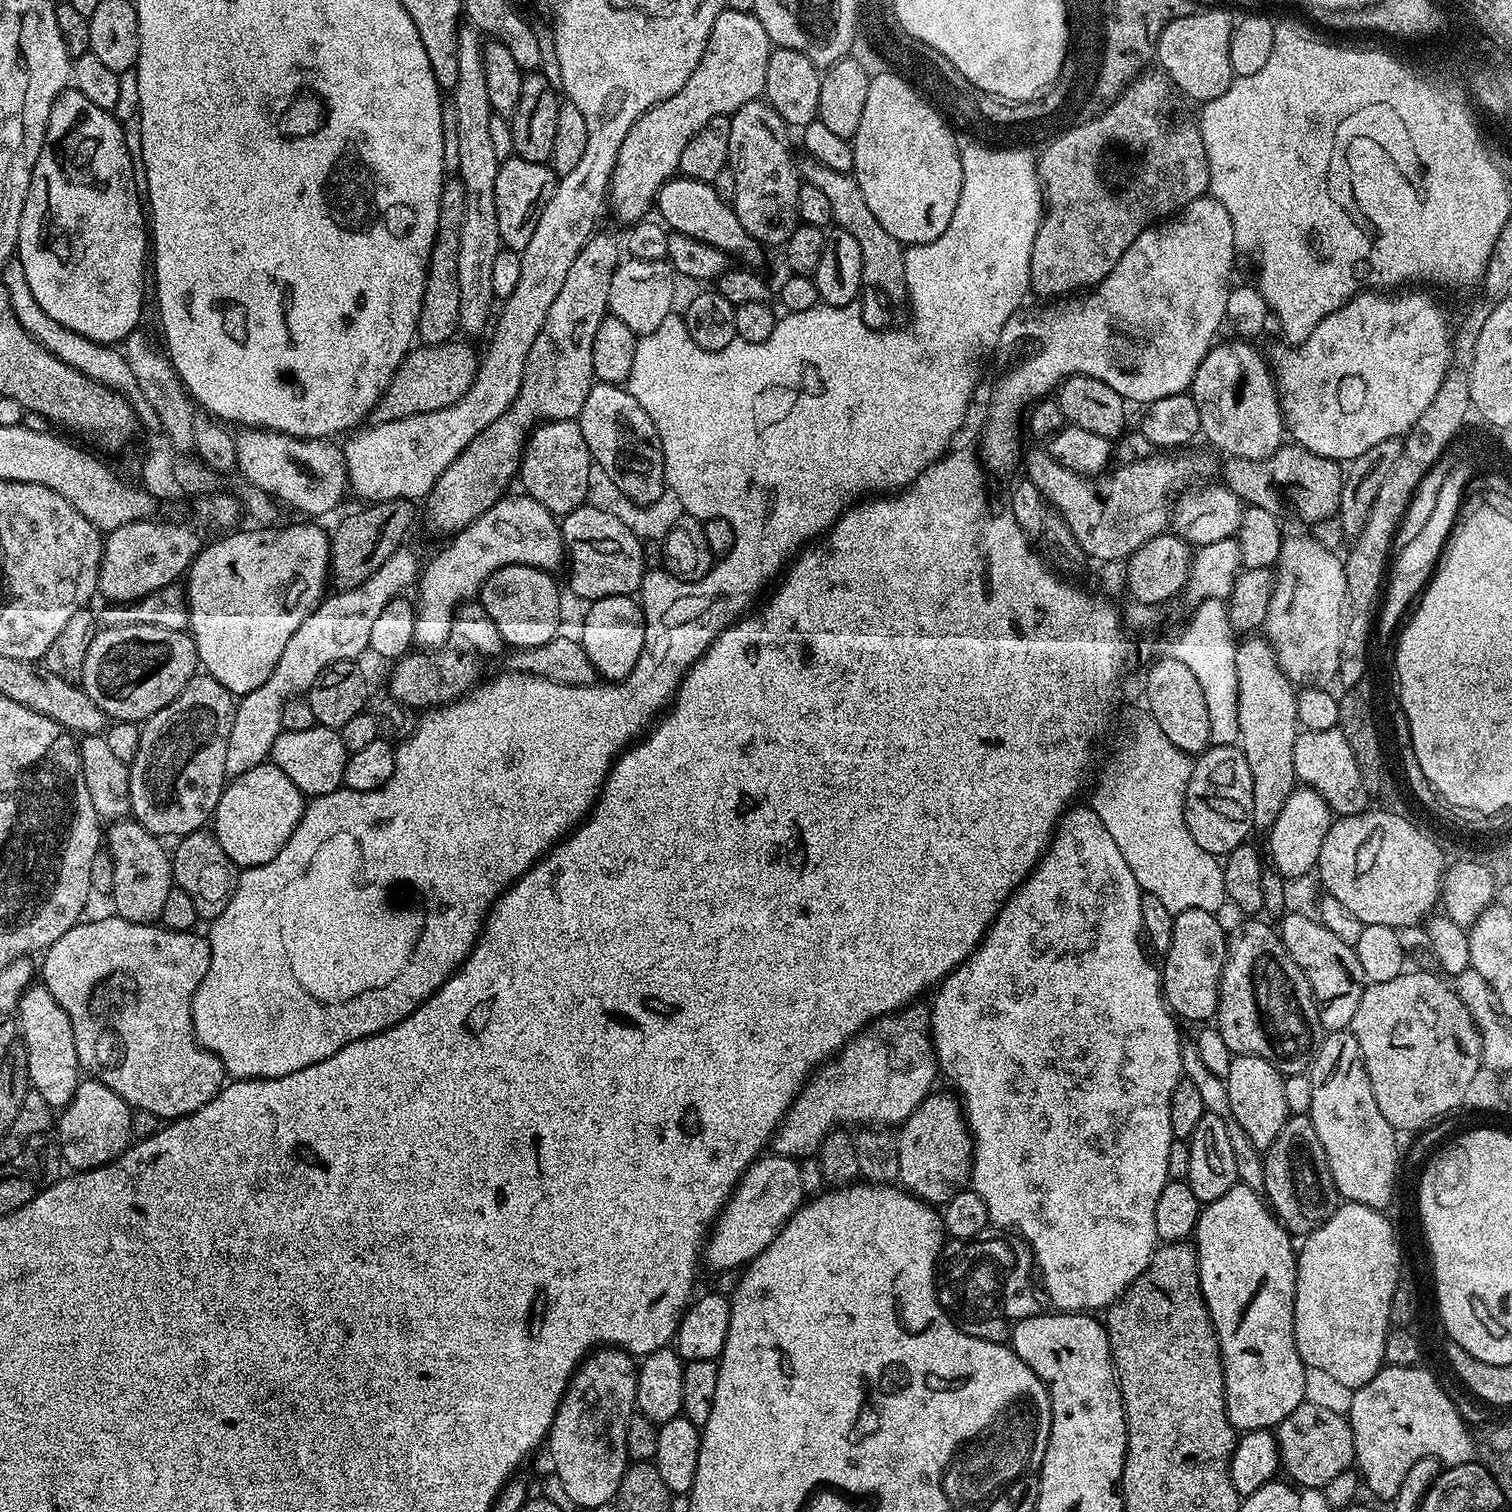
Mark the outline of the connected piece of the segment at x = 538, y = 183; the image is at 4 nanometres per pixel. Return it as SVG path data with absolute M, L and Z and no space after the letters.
M515 154L500 162L498 178L494 181L494 210L498 210L498 234L505 249L521 253L538 227L538 218L546 210L546 202L556 189L557 175L548 164L526 162Z

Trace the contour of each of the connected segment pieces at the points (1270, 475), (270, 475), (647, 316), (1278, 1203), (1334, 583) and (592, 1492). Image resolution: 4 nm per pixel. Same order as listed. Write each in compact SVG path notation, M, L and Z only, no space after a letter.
M1295 442L1281 446L1274 454L1261 460L1237 460L1228 458L1223 461L1223 487L1229 488L1245 505L1253 508L1267 508L1275 496L1285 496L1296 507L1296 512L1304 520L1316 524L1328 520L1340 510L1340 499L1344 489L1344 472L1337 461L1322 458L1307 452Z
M245 427L243 430L237 431L235 433L235 442L237 448L237 462L236 467L238 472L246 477L254 486L261 487L266 494L275 497L281 505L289 504L292 508L297 508L300 512L305 512L305 517L308 518L320 518L316 516L324 516L327 512L332 512L340 503L344 500L344 491L347 493L349 491L350 485L348 482L348 467L344 465L344 449L338 443L333 442L331 439L326 440L303 440L297 436L287 436L285 432L272 432L268 428L250 428Z
M631 258L621 259L614 270L614 278L610 278L608 311L621 322L626 322L626 326L630 326L636 337L650 334L650 330L658 330L659 324L673 315L672 303L676 300L676 283L678 277L667 260L646 262Z
M1289 1115L1278 1138L1274 1138L1272 1145L1263 1153L1263 1163L1263 1195L1276 1219L1293 1237L1303 1238L1318 1230L1336 1213L1338 1193L1330 1174L1326 1150L1322 1150L1322 1142L1318 1142L1311 1115Z
M1285 535L1280 545L1280 556L1274 565L1274 583L1263 631L1271 644L1276 661L1285 678L1300 688L1329 687L1336 679L1341 636L1346 626L1349 603L1347 602L1346 570L1344 561L1335 556L1324 544L1308 536Z
M605 1346L584 1357L568 1384L556 1412L552 1444L552 1468L561 1479L571 1503L599 1510L615 1501L629 1466L626 1426L637 1411L637 1361L623 1348Z

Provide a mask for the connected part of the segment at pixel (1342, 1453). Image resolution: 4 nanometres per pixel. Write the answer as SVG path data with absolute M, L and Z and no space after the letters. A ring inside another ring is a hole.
M1299 1404L1282 1423L1276 1425L1274 1435L1283 1471L1288 1471L1287 1479L1301 1489L1323 1490L1338 1474L1353 1467L1356 1451L1352 1427L1341 1413L1339 1416L1324 1404Z

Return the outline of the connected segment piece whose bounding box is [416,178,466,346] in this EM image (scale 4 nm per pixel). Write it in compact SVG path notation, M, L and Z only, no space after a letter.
M459 179L445 183L438 206L438 230L428 259L428 277L422 294L422 310L418 314L416 335L421 345L444 344L460 332L458 318L458 234L466 214L466 194Z

